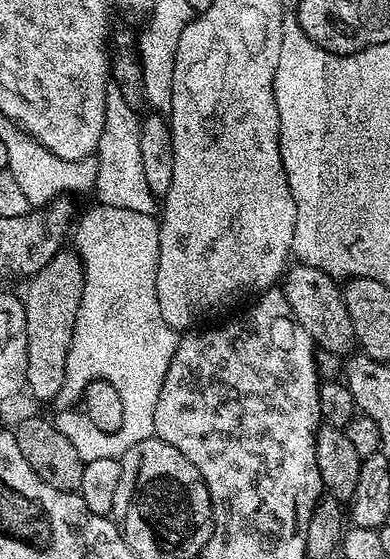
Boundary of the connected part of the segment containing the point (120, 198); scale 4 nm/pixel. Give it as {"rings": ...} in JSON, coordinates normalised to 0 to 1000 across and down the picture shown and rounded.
{"rings":[[[295,152],[274,156],[269,215],[244,270],[249,318],[241,345],[254,365],[295,374],[341,376],[346,381],[400,385],[408,376],[403,352],[390,347],[382,326],[364,306],[359,258],[359,206],[336,195]]]}

